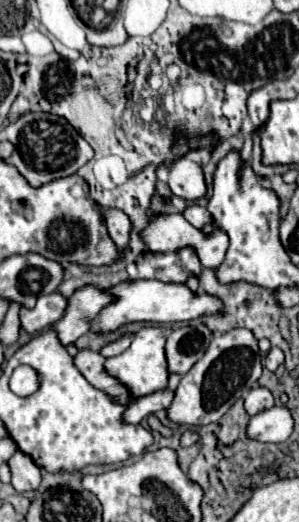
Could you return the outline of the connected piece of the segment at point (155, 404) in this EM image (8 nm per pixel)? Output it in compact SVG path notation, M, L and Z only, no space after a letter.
M160 390L150 396L144 396L140 402L136 402L132 408L126 410L124 420L130 424L138 424L144 416L156 414L158 410L166 410L172 404L172 398L174 398L174 390Z

